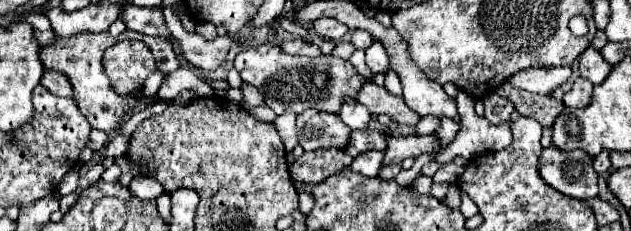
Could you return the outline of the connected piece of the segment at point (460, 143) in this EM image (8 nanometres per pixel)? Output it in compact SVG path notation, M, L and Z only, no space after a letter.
M459 91L457 111L461 117L461 129L453 143L449 143L441 153L435 155L437 163L449 163L457 155L471 159L485 151L501 151L507 147L507 143L511 143L513 139L511 125L509 123L493 125L485 117L477 117L473 103L475 101L471 95Z

